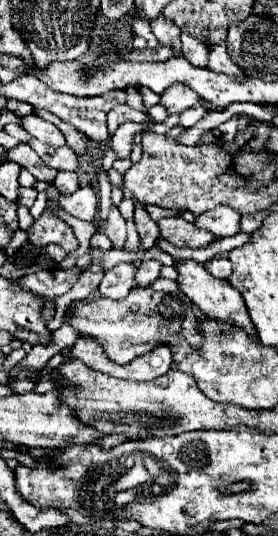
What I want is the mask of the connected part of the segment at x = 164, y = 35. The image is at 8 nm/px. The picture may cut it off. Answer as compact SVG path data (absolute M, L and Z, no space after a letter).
M158 16L150 22L154 36L162 46L170 46L176 50L176 56L180 56L180 30L174 22L166 20L164 16Z

